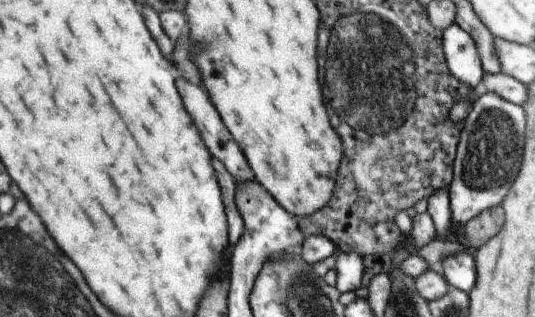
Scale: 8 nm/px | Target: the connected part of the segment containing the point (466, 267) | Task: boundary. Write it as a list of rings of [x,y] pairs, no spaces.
[[[458,251],[442,258],[437,269],[446,278],[449,286],[462,292],[470,292],[476,282],[474,259],[465,251]]]

